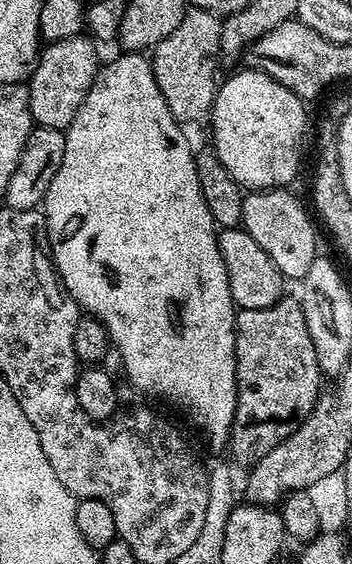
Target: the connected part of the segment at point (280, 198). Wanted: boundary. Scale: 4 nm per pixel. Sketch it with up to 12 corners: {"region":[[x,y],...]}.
{"region":[[286,187],[243,198],[247,232],[288,281],[317,255],[308,205]]}

